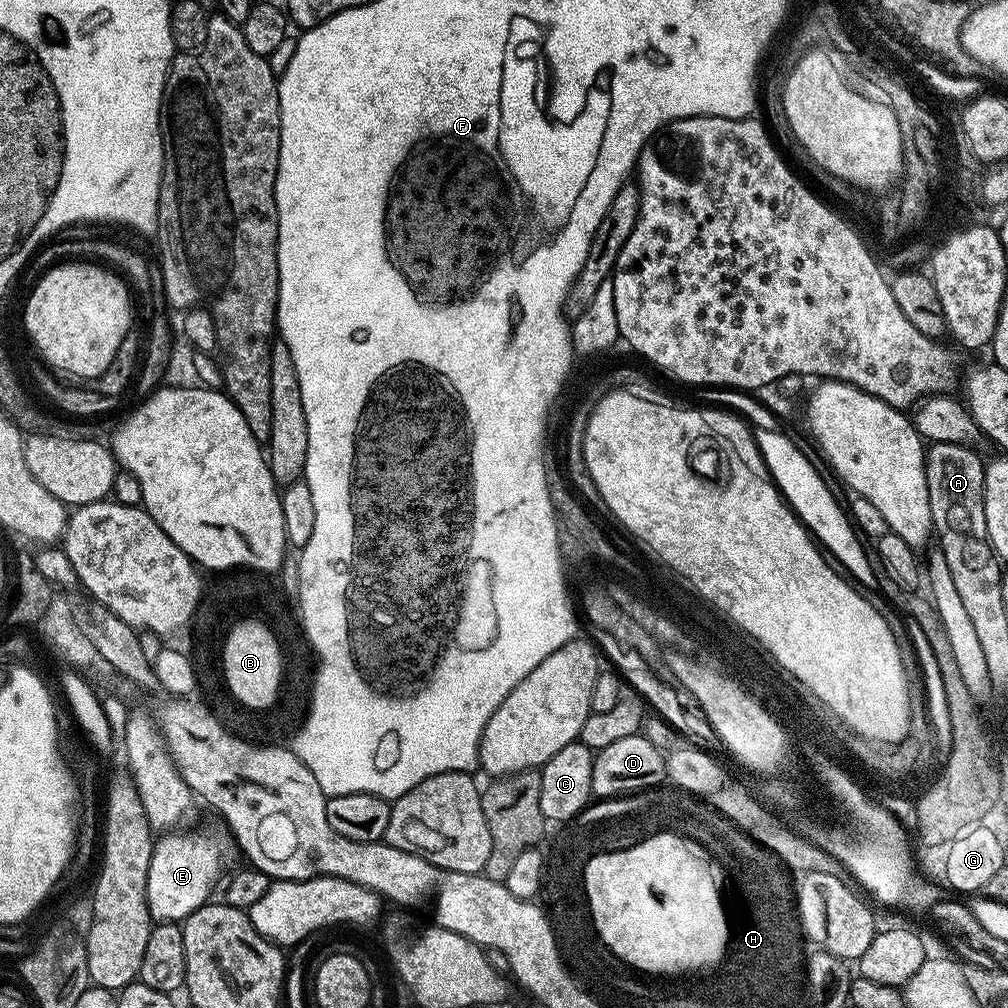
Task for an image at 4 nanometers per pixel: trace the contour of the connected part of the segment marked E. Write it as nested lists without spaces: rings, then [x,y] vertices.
[[[169,831],[152,845],[152,861],[148,871],[148,909],[156,922],[183,922],[194,910],[209,903],[212,887],[220,876],[220,840],[204,832]]]

